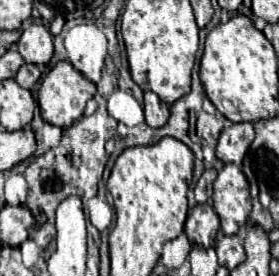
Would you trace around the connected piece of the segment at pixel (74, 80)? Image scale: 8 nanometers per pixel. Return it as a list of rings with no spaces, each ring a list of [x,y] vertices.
[[[57,62],[43,78],[37,102],[41,118],[53,126],[69,128],[83,116],[85,104],[95,96],[95,86],[69,62]]]

